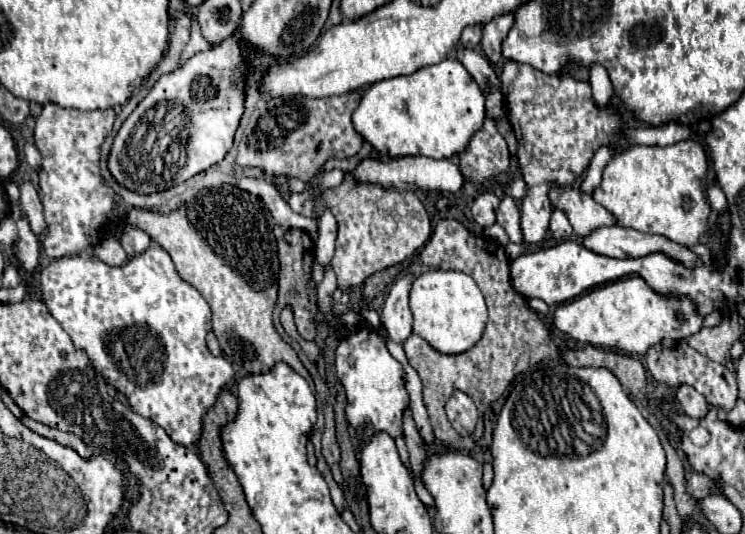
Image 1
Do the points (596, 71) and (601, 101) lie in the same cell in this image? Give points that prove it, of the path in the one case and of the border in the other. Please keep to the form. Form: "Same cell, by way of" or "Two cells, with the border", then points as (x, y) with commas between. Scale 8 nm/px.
Same cell, by way of (602, 86)

